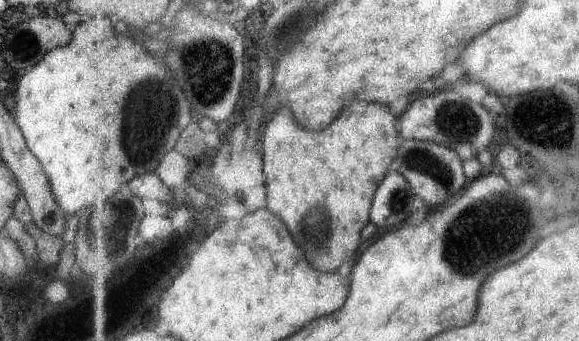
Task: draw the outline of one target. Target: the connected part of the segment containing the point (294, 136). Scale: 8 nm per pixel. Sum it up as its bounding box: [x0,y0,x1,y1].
[263,103,398,271]

